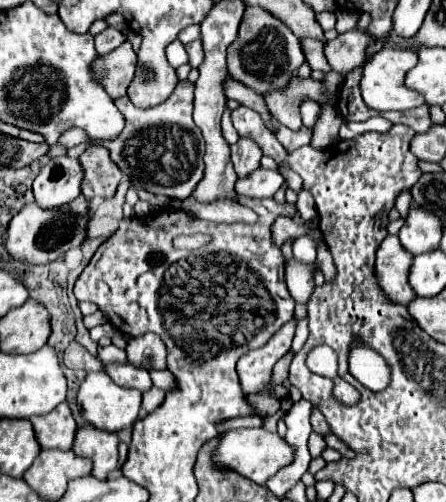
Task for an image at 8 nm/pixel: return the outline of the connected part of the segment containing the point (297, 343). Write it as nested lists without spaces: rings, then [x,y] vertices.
[[[301,319],[301,321],[297,323],[297,333],[295,333],[293,347],[291,347],[291,351],[293,351],[293,353],[297,353],[297,351],[299,351],[299,349],[305,345],[307,335],[309,335],[309,329],[307,329],[307,319]]]

